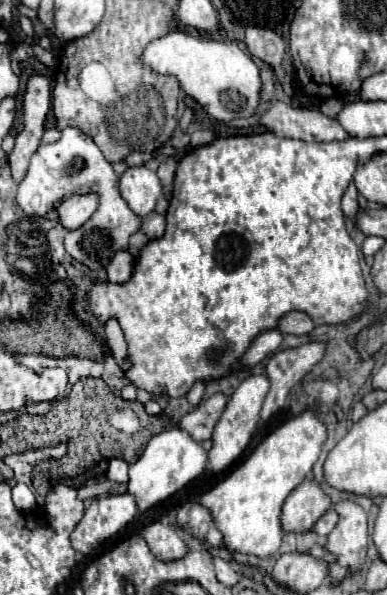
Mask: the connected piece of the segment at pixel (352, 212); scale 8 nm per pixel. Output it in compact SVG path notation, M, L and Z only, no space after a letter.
M351 183L351 185L347 187L347 191L345 191L345 195L343 195L343 203L341 203L345 217L349 217L351 221L357 219L357 213L359 213L359 209L361 209L357 197L359 197L359 191L357 191L357 187Z

